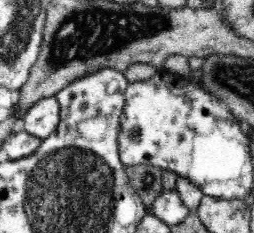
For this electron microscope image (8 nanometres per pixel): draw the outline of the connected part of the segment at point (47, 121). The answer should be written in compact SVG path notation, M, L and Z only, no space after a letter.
M56 96L39 100L22 118L24 131L45 140L55 133L60 120L60 105Z

